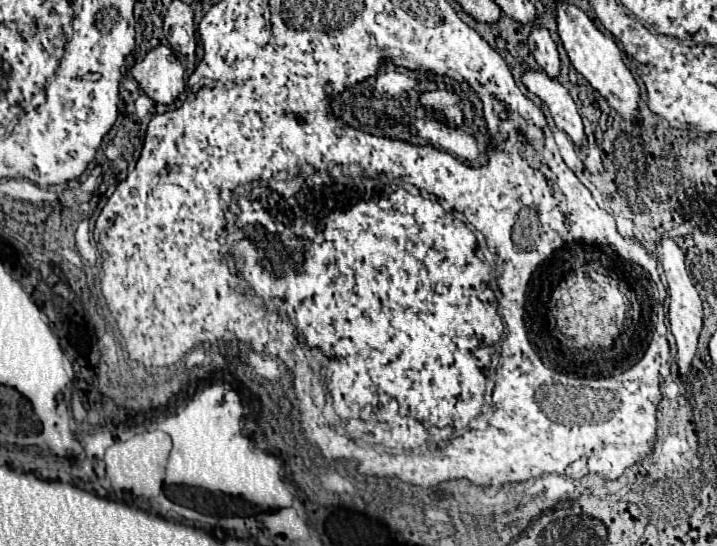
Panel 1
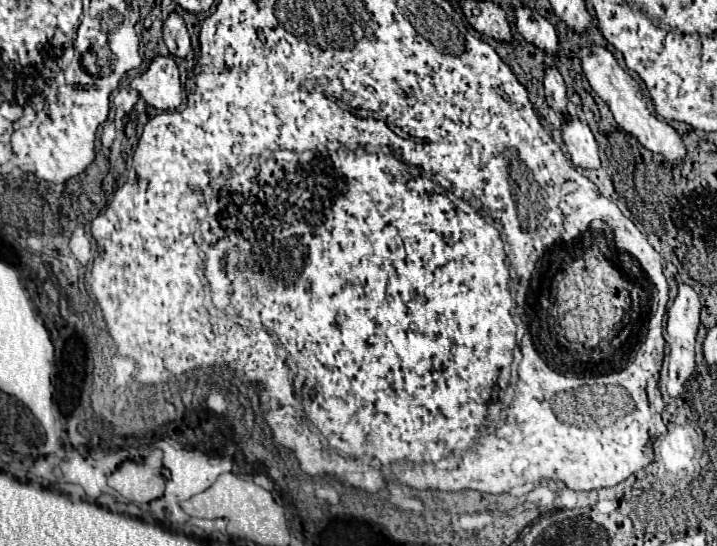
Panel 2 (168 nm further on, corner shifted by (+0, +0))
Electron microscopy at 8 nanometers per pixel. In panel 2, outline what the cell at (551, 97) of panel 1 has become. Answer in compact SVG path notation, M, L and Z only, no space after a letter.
M570 119L562 127L562 139L564 139L570 159L576 167L582 167L582 169L598 169L600 167L598 143L588 125L584 125L582 121Z

